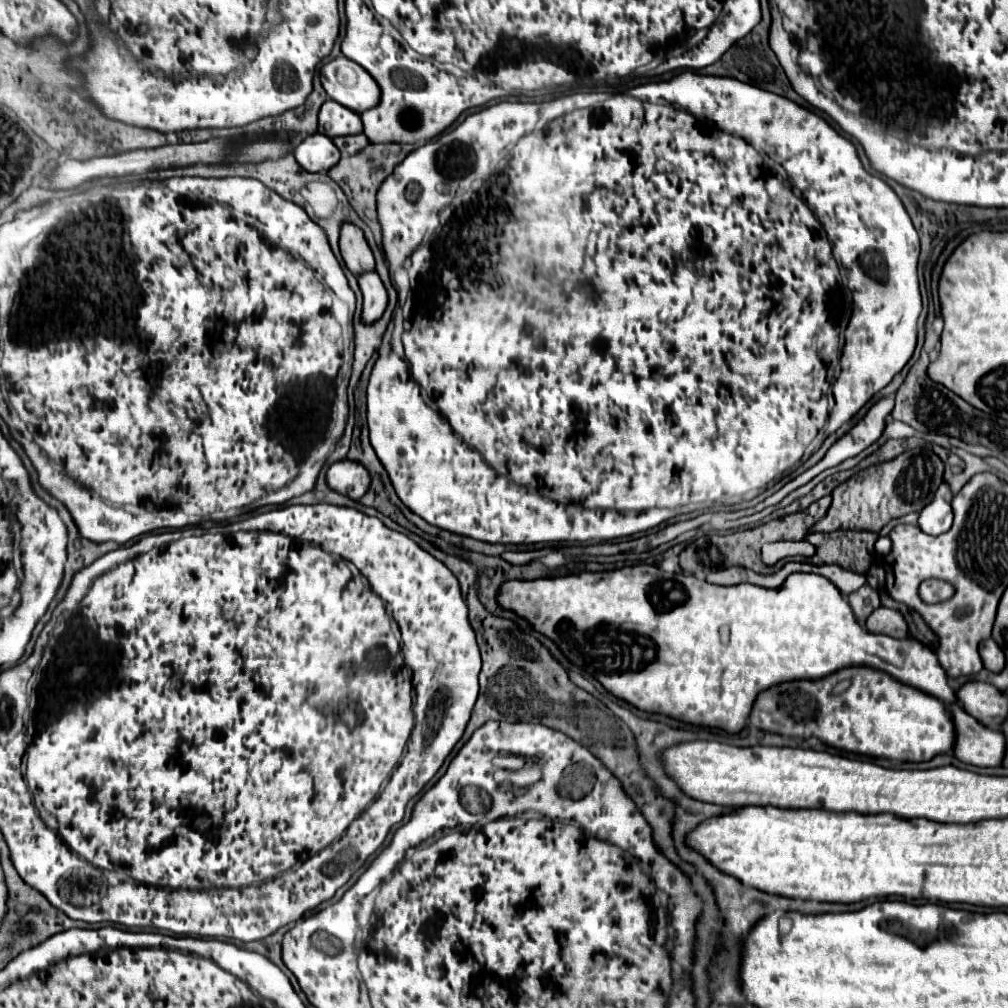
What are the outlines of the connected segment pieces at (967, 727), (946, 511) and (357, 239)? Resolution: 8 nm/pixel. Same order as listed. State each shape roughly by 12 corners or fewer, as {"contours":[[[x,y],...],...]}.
{"contours":[[[960,704],[950,706],[956,726],[954,754],[996,768],[1006,754],[1000,730],[982,726]],[[932,500],[918,518],[926,534],[944,534],[952,526],[946,500]],[[340,230],[340,252],[356,278],[376,270],[362,230]]]}

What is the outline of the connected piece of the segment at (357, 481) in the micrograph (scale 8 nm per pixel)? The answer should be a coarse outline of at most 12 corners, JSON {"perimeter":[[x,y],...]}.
{"perimeter":[[352,460],[326,472],[332,490],[360,500],[370,486],[368,470]]}

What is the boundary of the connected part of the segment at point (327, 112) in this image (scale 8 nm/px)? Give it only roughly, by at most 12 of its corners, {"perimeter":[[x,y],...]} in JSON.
{"perimeter":[[326,100],[318,132],[328,138],[360,134],[354,110]]}

